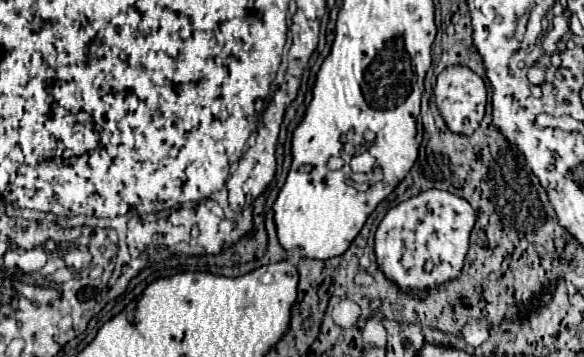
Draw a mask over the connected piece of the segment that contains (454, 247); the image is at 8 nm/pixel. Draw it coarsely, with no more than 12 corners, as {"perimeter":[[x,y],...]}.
{"perimeter":[[428,189],[386,213],[376,259],[412,295],[458,277],[468,201]]}

